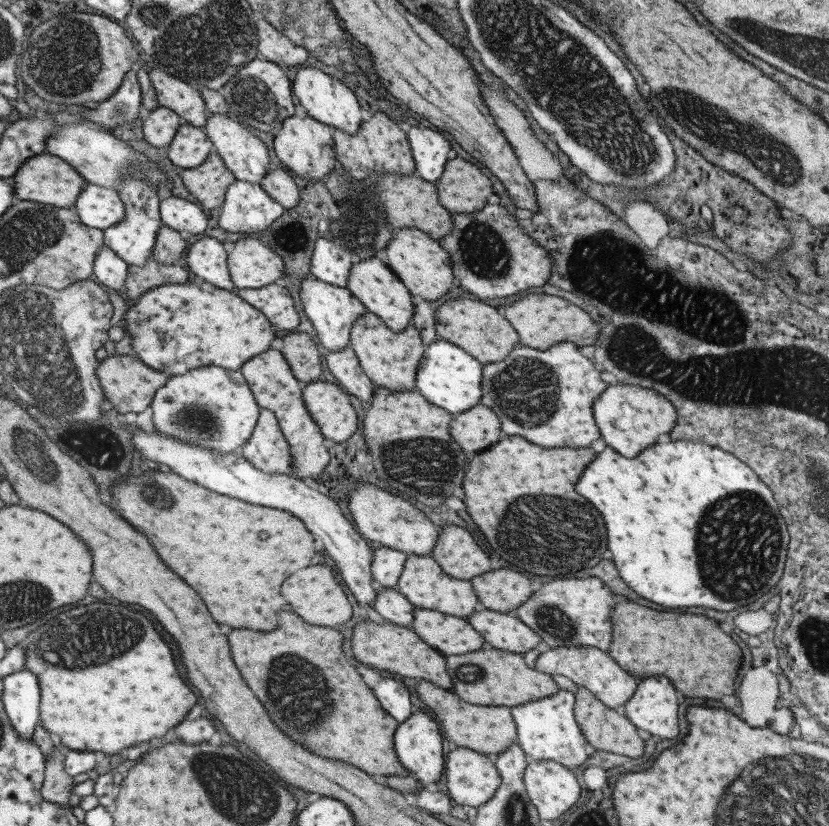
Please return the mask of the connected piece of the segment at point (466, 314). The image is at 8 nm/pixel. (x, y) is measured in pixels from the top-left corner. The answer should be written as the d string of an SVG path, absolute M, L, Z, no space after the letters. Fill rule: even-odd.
M461 297L444 302L435 311L434 329L439 339L458 346L482 365L505 360L517 342L517 334L509 326L509 322L503 316L499 316L495 308L487 306L479 299Z

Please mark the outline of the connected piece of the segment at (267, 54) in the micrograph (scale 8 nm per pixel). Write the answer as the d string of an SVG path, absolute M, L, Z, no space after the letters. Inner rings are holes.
M265 19L257 21L256 30L260 58L283 66L297 66L307 60L309 52L304 47L291 42Z

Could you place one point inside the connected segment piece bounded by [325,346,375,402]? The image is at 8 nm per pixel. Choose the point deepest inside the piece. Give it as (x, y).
(343, 364)

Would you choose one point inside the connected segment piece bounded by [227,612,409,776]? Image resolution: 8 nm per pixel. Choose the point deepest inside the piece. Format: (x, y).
(298, 672)

